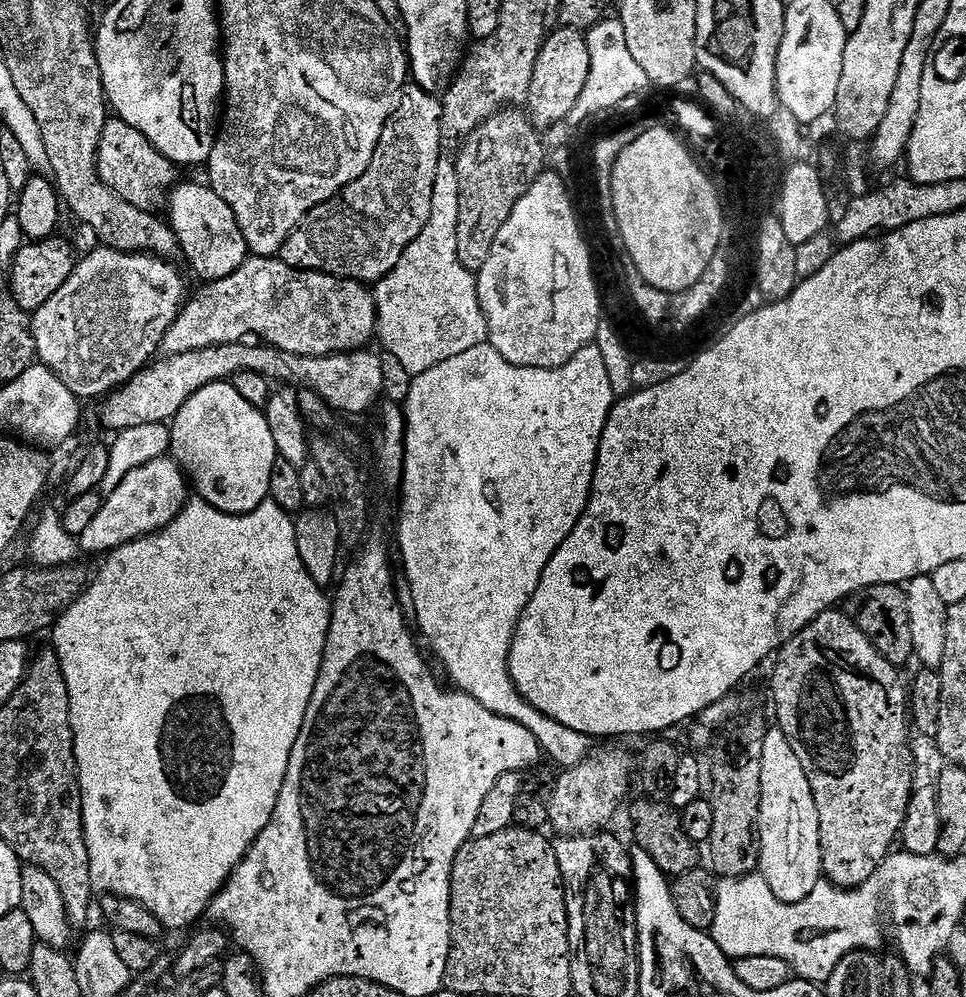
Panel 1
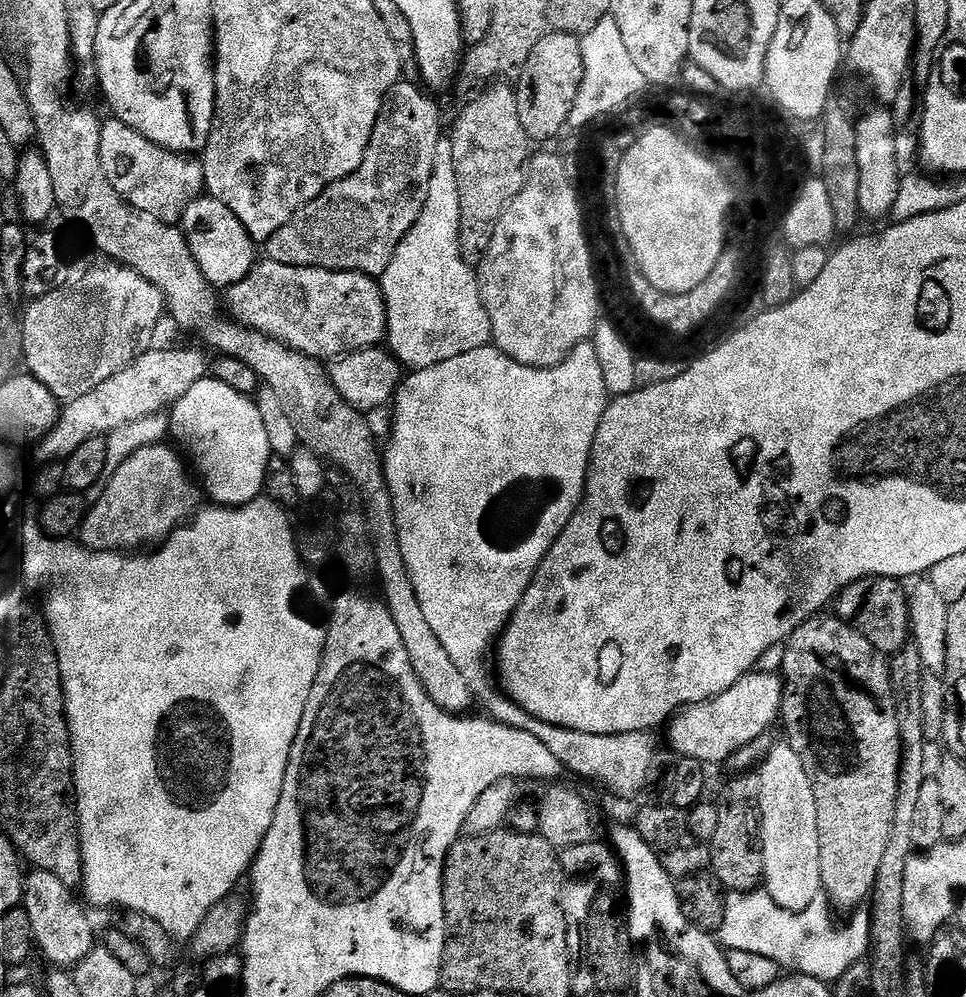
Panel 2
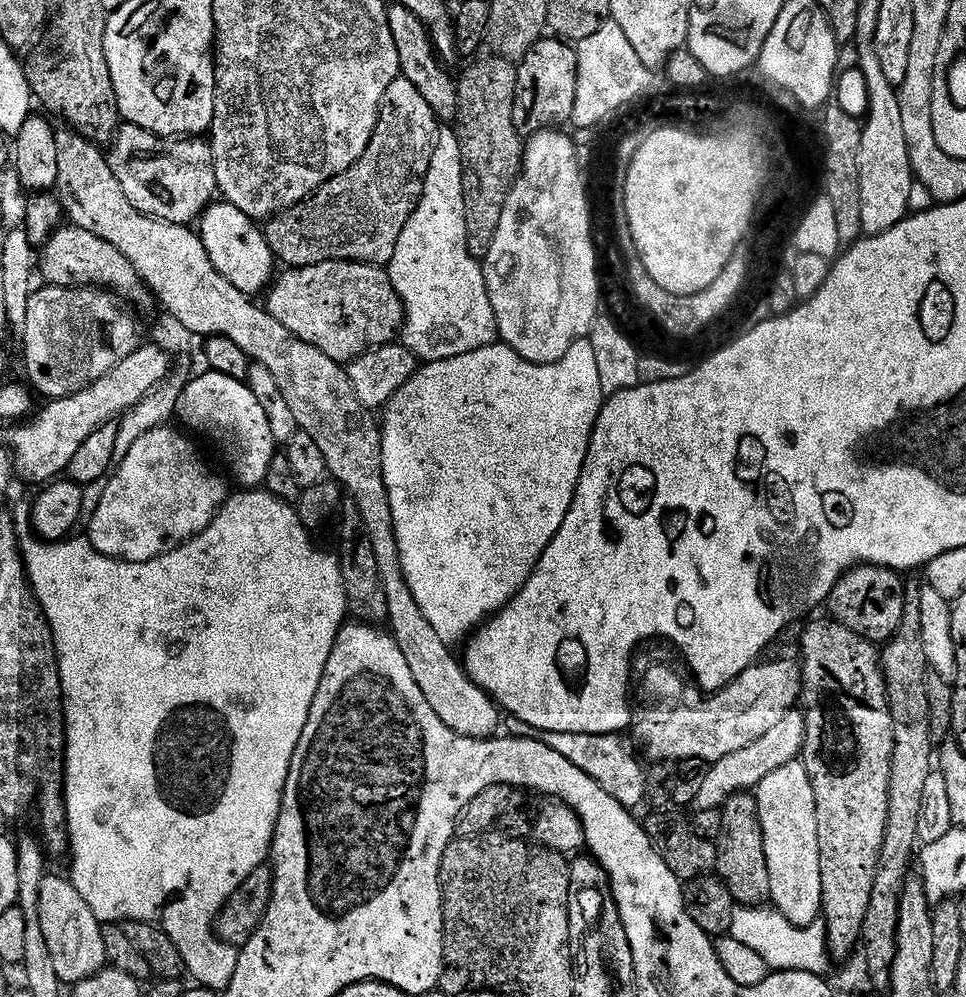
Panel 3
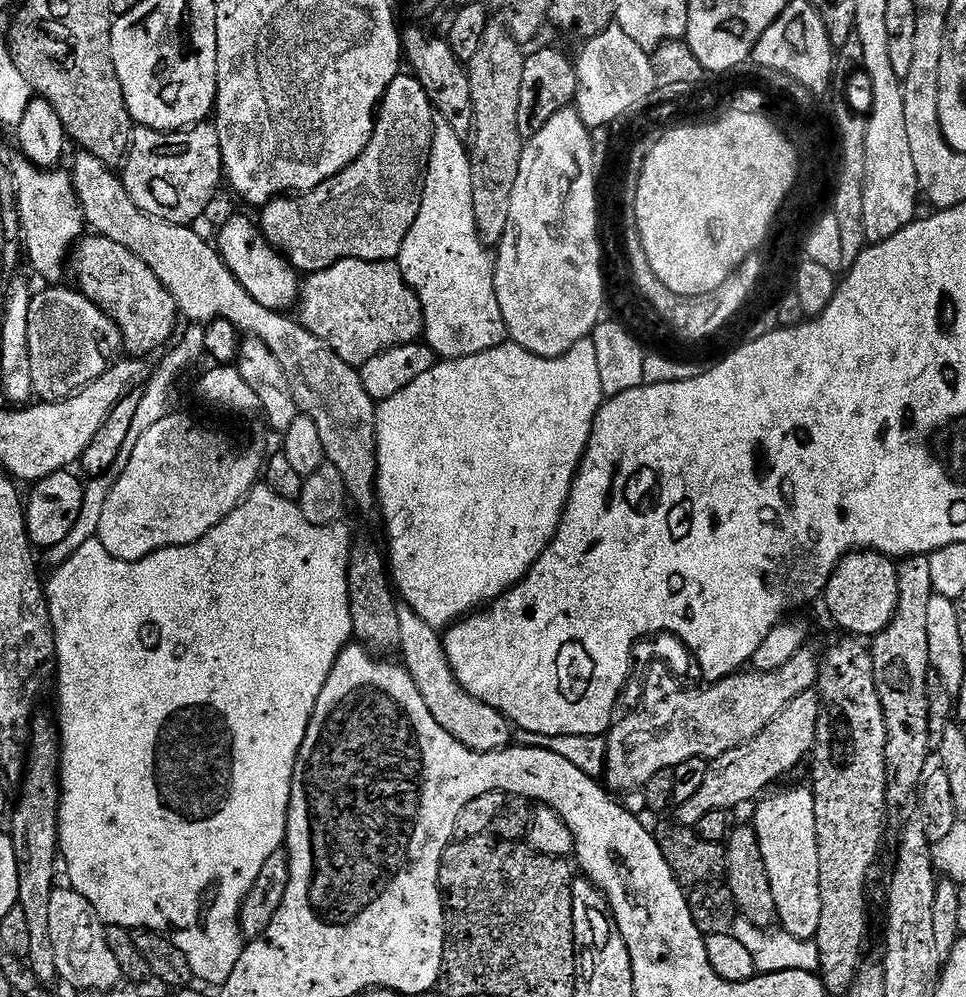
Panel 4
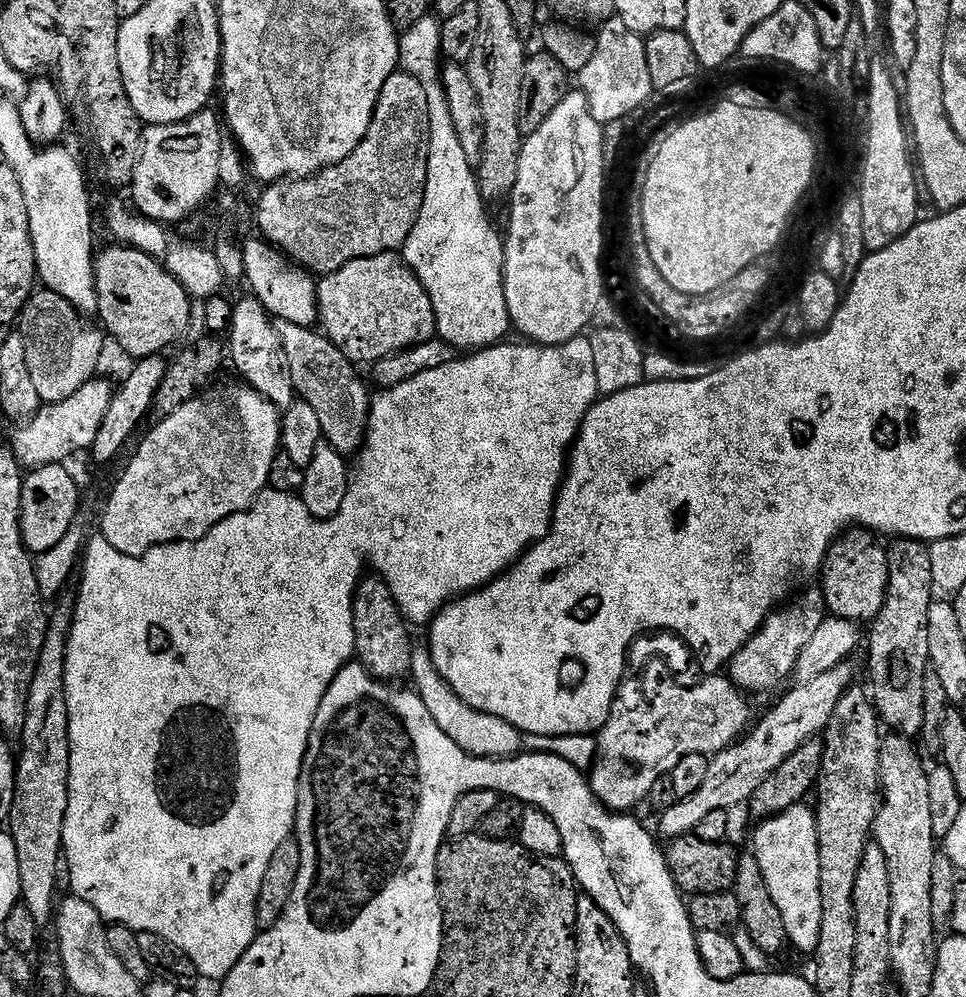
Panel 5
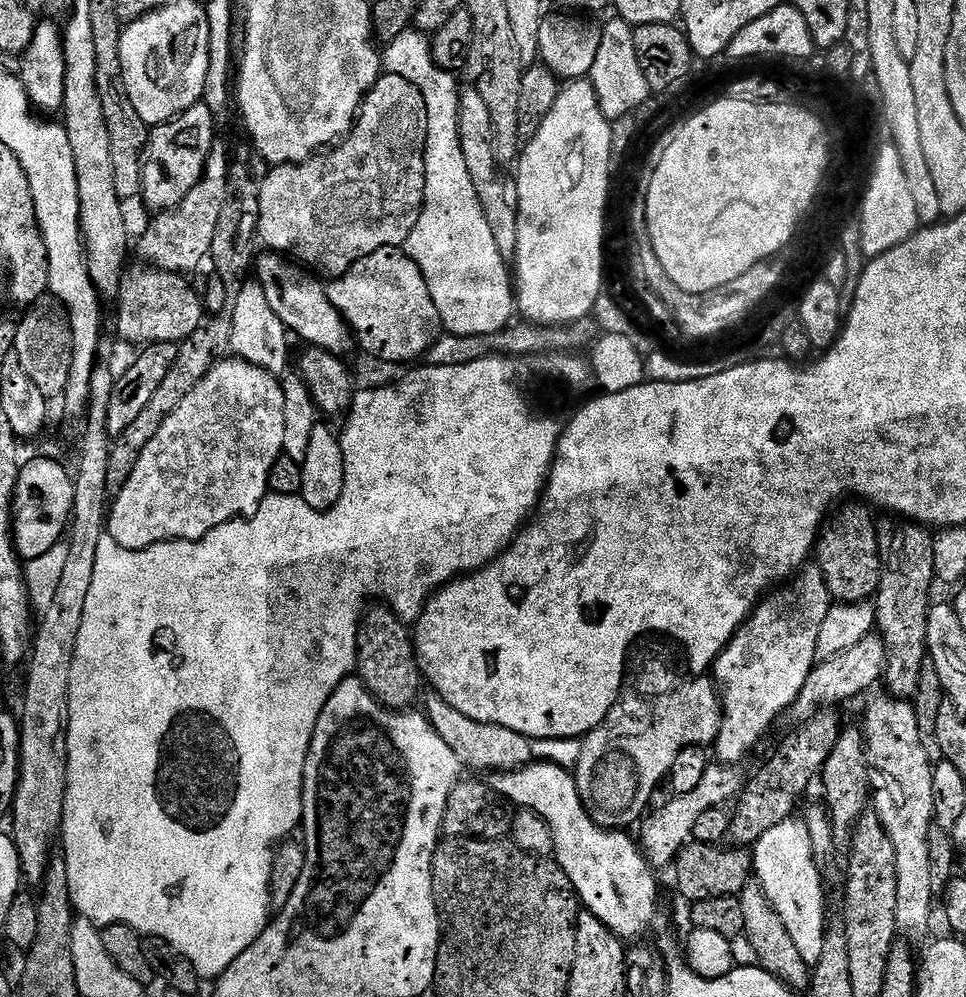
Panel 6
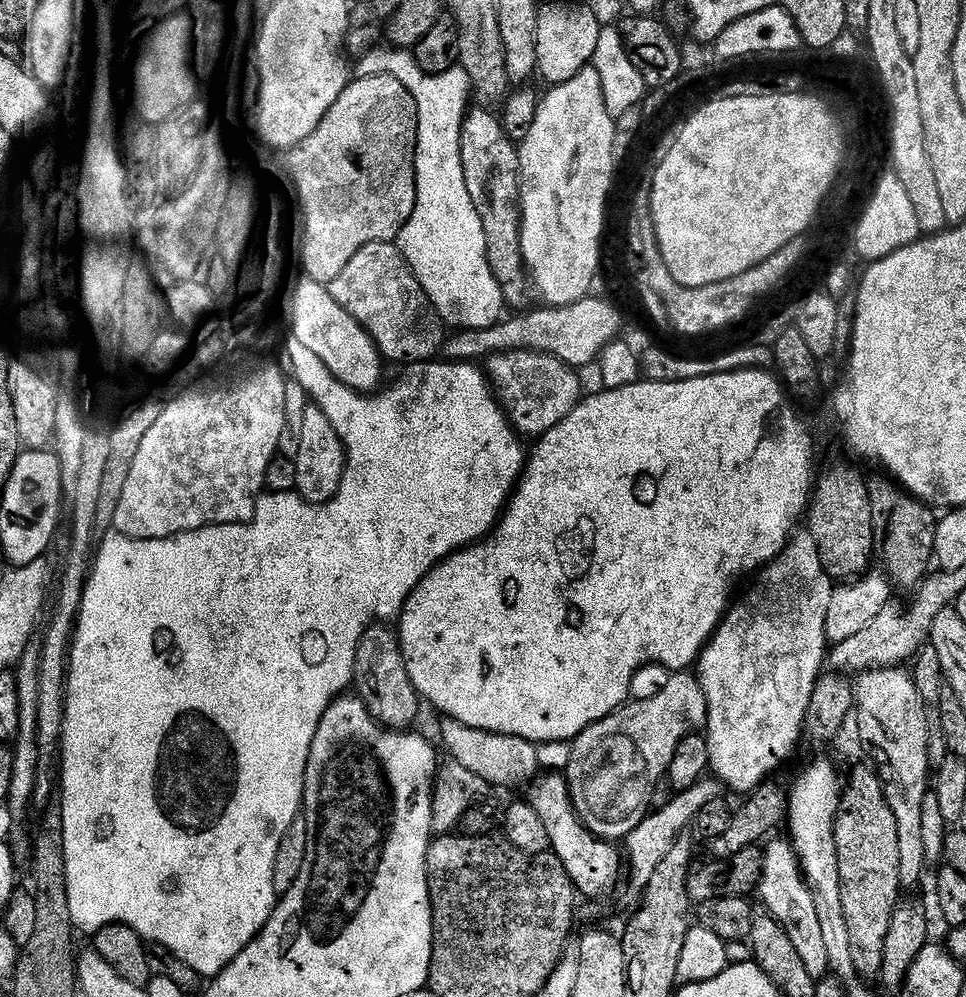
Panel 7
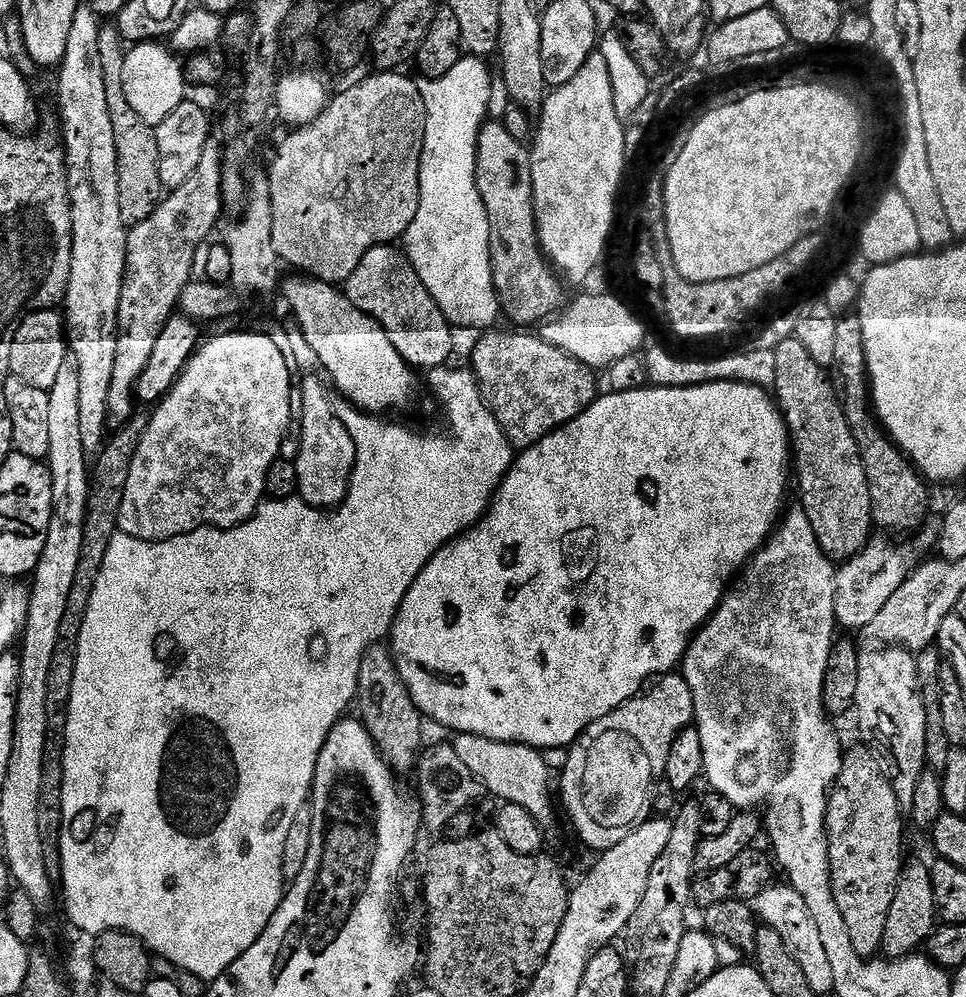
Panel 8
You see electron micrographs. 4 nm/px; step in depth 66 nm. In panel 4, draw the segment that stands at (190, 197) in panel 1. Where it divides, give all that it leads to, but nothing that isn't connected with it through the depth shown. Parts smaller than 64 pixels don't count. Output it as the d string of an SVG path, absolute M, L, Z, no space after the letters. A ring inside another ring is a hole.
M232 216L220 228L218 251L224 258L224 264L232 271L234 278L258 302L275 312L284 312L295 305L300 298L301 277L295 268L268 243L263 232L255 223L244 216Z

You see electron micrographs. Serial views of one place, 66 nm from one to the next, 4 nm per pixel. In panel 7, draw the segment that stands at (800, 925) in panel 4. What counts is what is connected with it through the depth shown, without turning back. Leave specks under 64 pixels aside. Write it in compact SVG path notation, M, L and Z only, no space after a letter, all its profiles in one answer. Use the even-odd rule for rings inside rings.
M773 839L767 845L769 848L765 847L762 852L764 873L760 875L758 896L764 899L763 907L768 915L784 927L786 934L790 934L790 942L794 942L794 950L798 950L806 970L810 970L816 981L822 980L829 975L830 969L822 929L818 923L818 910L814 910L814 898L804 880L804 873L800 871L800 859L796 857L791 843L787 839L775 840Z

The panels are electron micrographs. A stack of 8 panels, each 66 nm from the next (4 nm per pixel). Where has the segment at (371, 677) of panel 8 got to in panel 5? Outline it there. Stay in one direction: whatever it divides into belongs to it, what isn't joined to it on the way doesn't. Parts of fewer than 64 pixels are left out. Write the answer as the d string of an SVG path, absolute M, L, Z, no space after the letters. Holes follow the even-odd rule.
M365 575L356 588L354 610L354 634L356 635L355 659L375 680L400 682L412 671L414 641L408 637L410 625L392 601L390 586L379 576Z

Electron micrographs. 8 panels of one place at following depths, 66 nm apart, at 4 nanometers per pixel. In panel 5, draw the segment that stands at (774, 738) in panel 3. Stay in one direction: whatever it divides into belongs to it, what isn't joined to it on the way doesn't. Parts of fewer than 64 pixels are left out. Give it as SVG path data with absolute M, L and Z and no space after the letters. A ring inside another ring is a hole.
M848 662L839 664L834 666L834 670L826 670L826 674L821 674L819 678L789 687L789 692L761 720L759 717L755 721L747 735L709 759L710 771L694 794L681 796L674 806L670 806L670 810L659 813L659 835L664 835L664 838L687 836L695 833L698 822L702 822L702 818L708 817L713 810L728 812L739 804L747 805L754 790L758 790L758 786L762 786L762 782L766 782L766 778L778 770L778 766L782 766L782 762L786 762L798 746L817 739L827 728L834 706L838 706L845 692L853 687L850 665Z

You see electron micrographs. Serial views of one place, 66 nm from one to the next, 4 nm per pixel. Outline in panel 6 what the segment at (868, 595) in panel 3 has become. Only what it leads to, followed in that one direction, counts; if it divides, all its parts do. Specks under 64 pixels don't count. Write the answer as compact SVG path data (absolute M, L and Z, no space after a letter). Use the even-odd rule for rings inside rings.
M848 502L848 503L856 503L856 504L848 504L845 506L845 508L837 507L835 511L831 513L830 519L827 521L827 523L825 523L824 527L821 528L820 535L817 536L816 538L816 546L814 549L814 560L815 560L815 563L819 564L820 569L822 570L822 574L824 575L824 581L826 582L826 586L828 587L828 592L831 594L833 601L839 602L841 604L858 604L861 602L871 601L873 597L875 597L876 591L880 588L880 551L878 550L878 534L876 533L876 524L874 523L874 519L872 520L873 509L871 507L865 506L863 503L860 503L860 502Z

